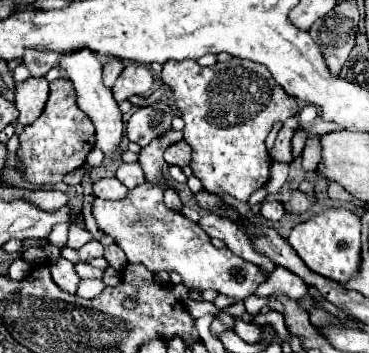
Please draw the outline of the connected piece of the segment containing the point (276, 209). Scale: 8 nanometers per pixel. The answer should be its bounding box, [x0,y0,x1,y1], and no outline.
[261,202,285,220]

